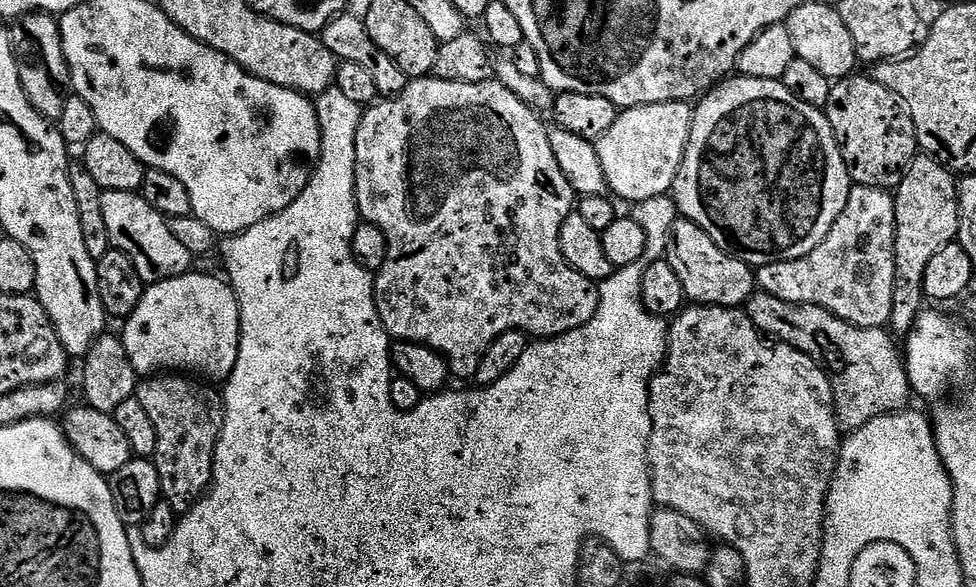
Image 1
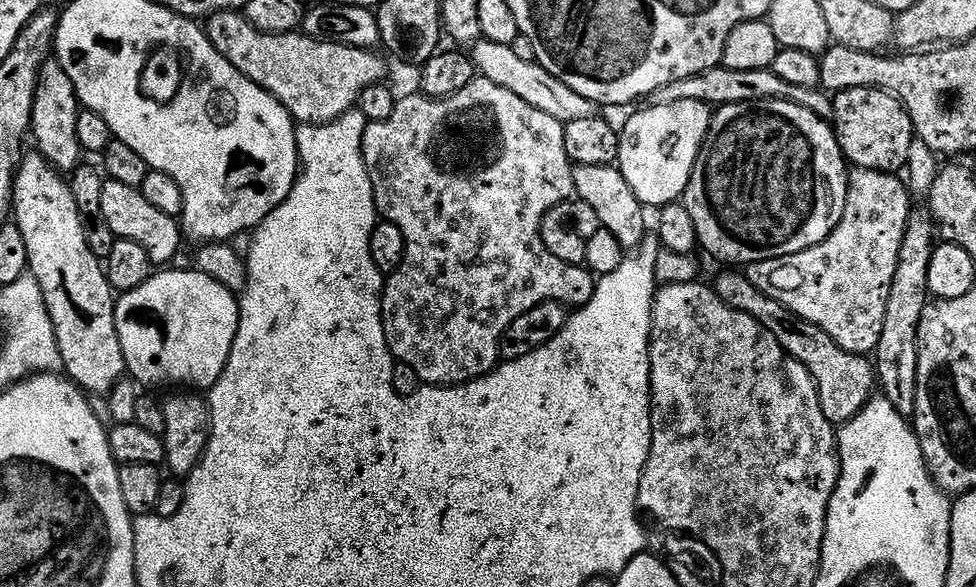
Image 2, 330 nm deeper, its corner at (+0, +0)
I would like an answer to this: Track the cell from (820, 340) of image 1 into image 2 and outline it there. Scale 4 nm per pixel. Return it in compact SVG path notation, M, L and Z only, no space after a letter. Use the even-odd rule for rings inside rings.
M724 271L728 272L722 273L716 284L714 283L718 298L722 298L726 306L753 316L766 330L770 330L770 334L774 334L774 338L778 338L778 342L791 359L807 368L820 389L820 405L828 421L834 426L843 426L853 416L858 415L873 395L874 368L869 357L855 356L852 352L842 350L818 326L800 320L790 310L774 302L774 298L762 294L762 290L758 290L749 282L743 271Z

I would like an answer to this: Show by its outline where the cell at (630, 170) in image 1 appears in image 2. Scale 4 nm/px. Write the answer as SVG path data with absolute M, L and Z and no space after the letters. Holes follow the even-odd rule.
M689 100L633 111L630 122L620 132L618 167L641 205L649 204L653 210L659 210L666 204L677 203L687 193L713 115L709 105Z

